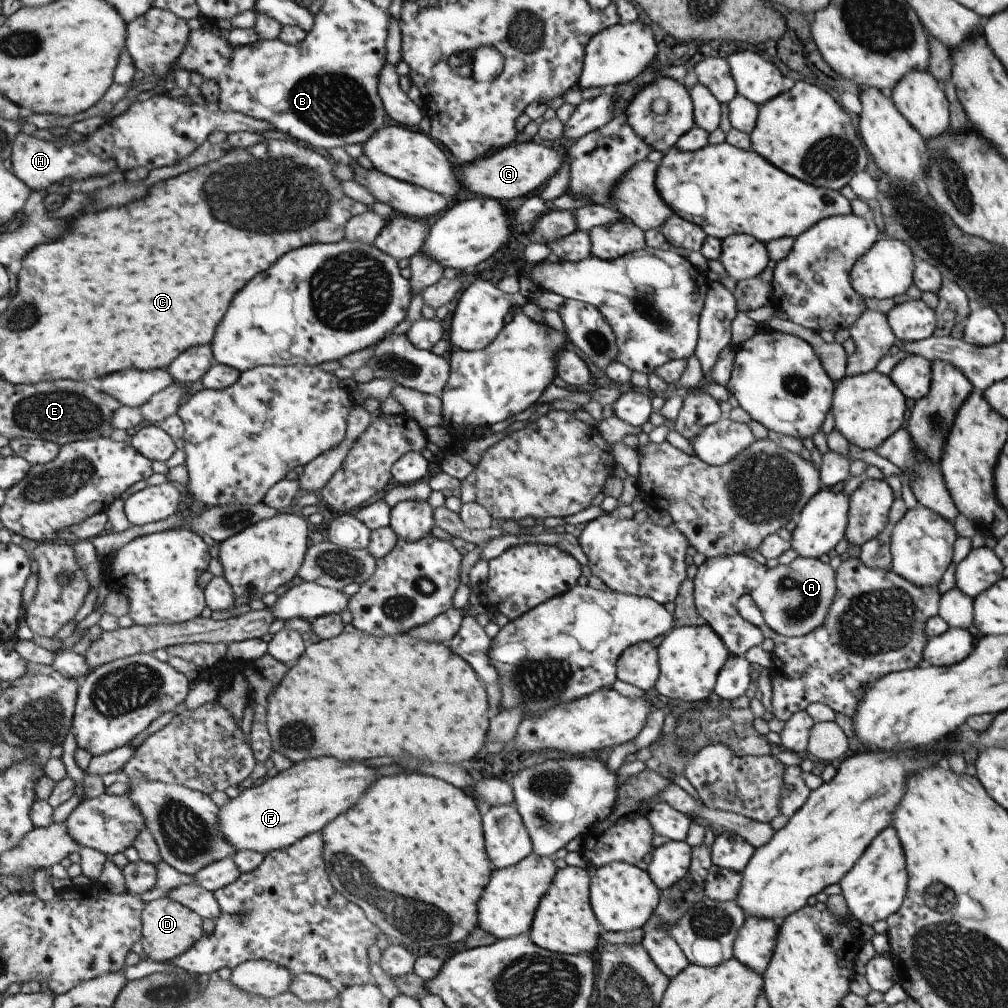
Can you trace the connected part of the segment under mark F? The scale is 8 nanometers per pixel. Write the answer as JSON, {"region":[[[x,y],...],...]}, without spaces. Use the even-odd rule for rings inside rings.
{"region":[[[337,758],[308,759],[273,778],[265,777],[219,808],[221,830],[235,848],[230,856],[245,850],[267,854],[287,849],[311,834],[321,833],[335,818],[358,805],[375,780],[375,768],[363,762],[339,762]]]}

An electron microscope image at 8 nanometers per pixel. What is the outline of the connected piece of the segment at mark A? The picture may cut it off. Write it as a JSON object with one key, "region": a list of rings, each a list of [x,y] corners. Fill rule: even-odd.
{"region":[[[796,557],[790,564],[769,568],[749,594],[765,625],[785,637],[801,637],[823,624],[835,597],[835,572],[818,559]]]}

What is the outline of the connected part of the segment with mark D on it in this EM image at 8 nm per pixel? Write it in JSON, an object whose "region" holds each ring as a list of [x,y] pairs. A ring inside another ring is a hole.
{"region":[[[170,896],[147,903],[146,909],[143,910],[142,958],[153,960],[155,963],[169,963],[187,953],[187,950],[193,948],[205,935],[203,919],[190,907],[183,906]]]}

